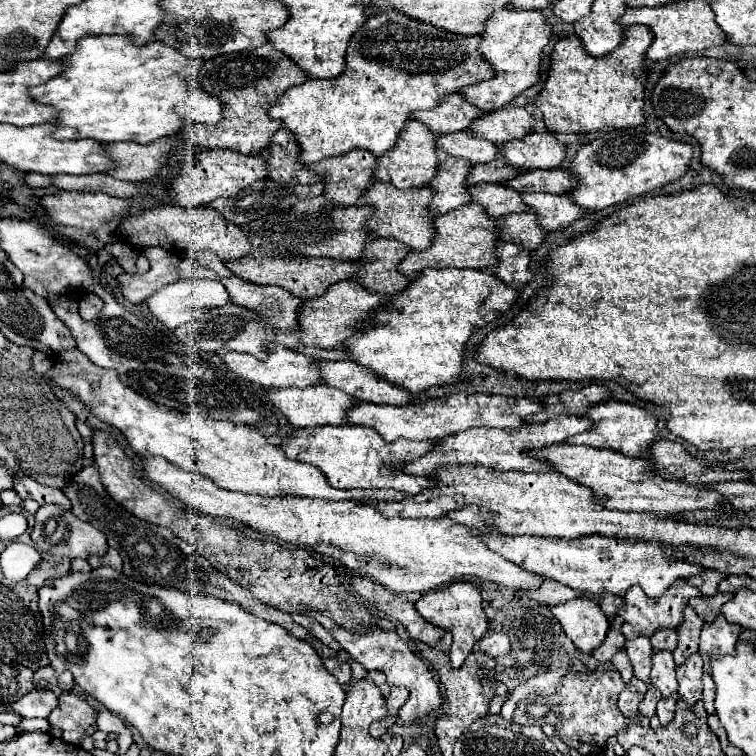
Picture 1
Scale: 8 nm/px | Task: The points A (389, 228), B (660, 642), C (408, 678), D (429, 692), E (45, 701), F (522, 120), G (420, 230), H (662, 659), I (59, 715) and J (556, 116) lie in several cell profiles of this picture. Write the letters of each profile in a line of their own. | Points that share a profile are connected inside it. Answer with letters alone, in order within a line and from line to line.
A G
B
C D
E
F
H
I
J

